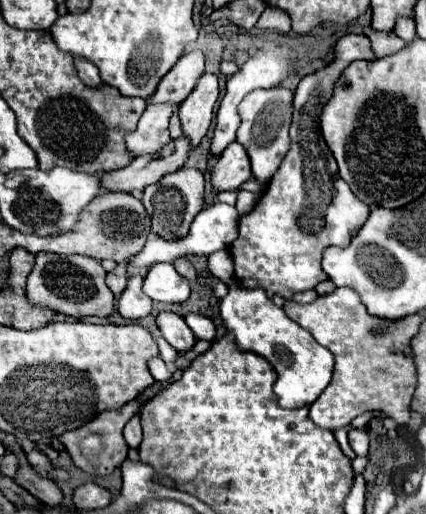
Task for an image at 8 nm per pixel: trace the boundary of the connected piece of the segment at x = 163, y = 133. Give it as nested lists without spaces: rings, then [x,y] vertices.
[[[147,105],[137,129],[125,135],[125,145],[131,157],[159,153],[167,143],[171,143],[167,125],[175,109],[175,105]]]

